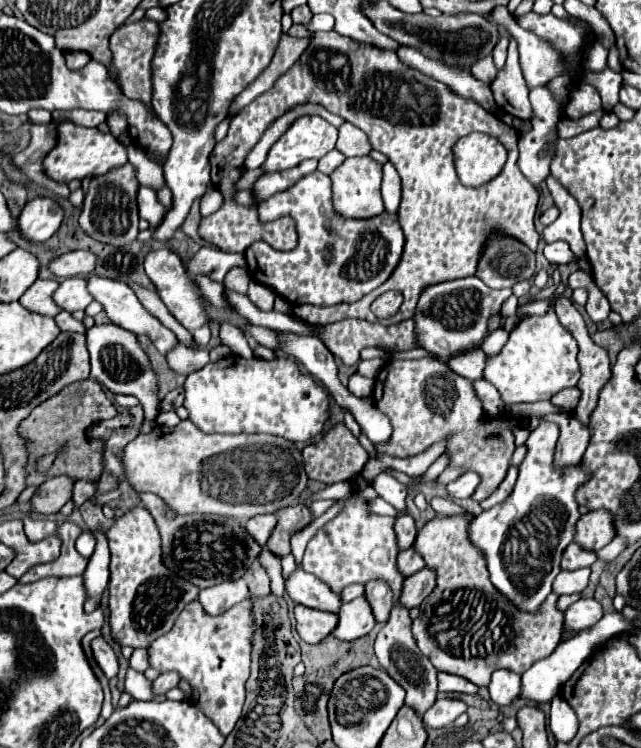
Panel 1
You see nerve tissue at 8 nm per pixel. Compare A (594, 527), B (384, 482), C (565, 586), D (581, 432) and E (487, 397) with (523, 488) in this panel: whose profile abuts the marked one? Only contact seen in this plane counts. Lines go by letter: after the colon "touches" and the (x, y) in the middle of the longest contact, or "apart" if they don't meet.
A: touches (574, 528)
B: apart
C: touches (553, 581)
D: touches (555, 446)
E: apart

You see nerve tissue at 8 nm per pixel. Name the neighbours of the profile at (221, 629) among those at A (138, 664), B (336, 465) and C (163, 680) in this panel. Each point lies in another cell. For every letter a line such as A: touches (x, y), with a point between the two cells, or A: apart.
A: touches (147, 657)
B: apart
C: touches (172, 671)

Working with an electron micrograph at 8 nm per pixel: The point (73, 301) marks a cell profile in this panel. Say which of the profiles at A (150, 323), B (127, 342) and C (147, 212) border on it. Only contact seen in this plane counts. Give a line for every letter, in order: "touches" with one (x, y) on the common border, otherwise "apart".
A: touches (87, 289)
B: apart
C: apart

